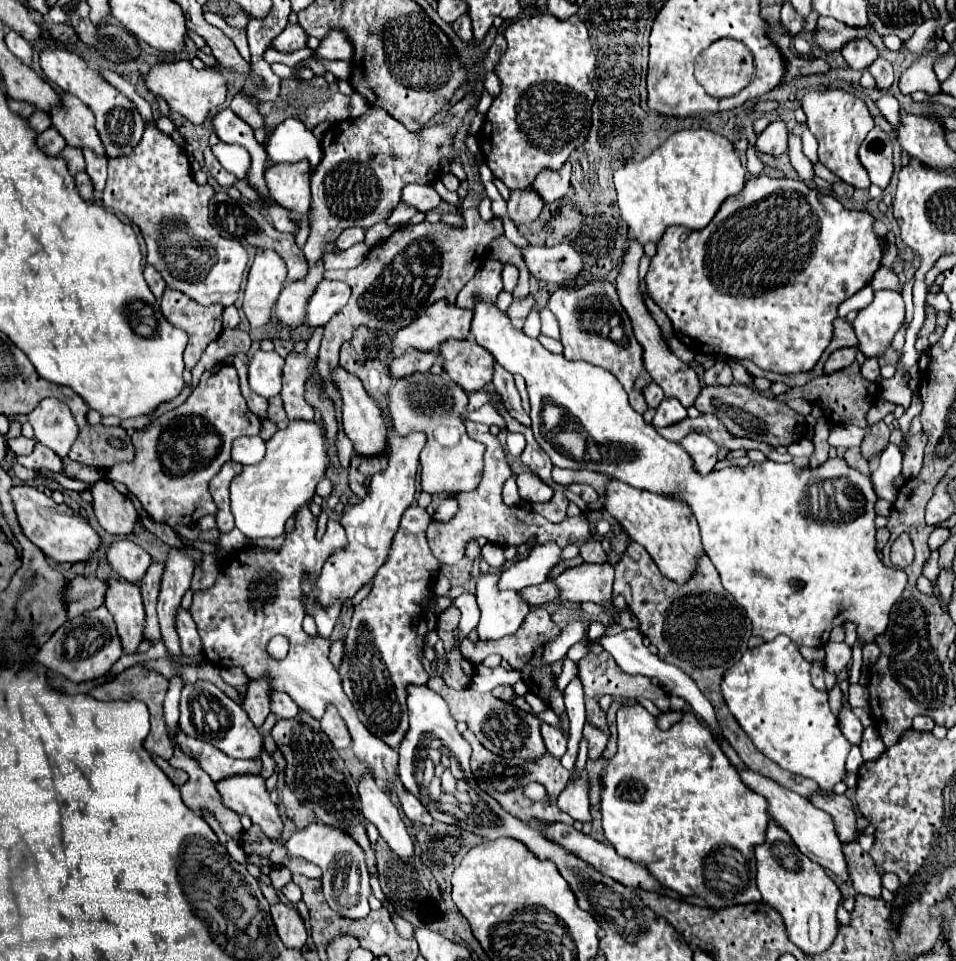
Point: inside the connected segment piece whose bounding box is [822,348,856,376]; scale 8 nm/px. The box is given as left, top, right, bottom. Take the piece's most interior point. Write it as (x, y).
(844, 357)

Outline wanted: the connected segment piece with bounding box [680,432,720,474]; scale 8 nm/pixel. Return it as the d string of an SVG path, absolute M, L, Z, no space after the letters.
M692 432L680 442L680 446L694 458L694 468L700 474L712 472L714 464L718 462L718 450L720 450L716 442L712 442L708 436L700 436Z

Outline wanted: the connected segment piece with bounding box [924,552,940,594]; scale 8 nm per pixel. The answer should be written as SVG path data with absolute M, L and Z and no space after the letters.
M938 552L930 554L930 560L924 566L924 576L930 578L934 584L934 594L938 594L938 574L940 574L940 564L938 564Z

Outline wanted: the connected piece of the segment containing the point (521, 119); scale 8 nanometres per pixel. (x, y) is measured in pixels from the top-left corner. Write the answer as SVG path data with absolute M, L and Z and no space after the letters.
M536 14L516 20L504 30L508 50L502 54L496 74L502 80L502 92L494 98L490 112L486 114L484 130L478 132L482 154L492 174L500 178L510 190L528 188L538 172L544 168L558 170L568 156L586 142L590 130L590 108L594 104L592 78L596 70L596 58L588 38L588 30L578 16L558 20L552 14Z

